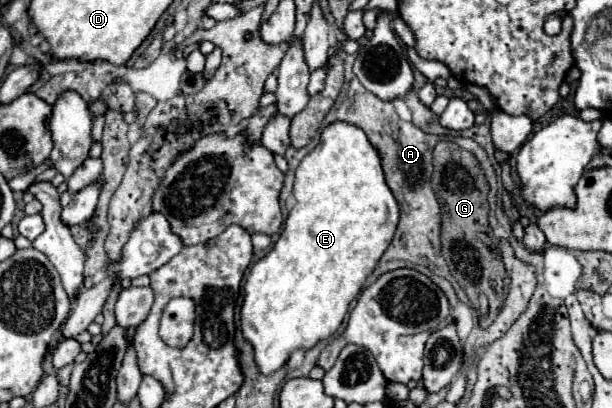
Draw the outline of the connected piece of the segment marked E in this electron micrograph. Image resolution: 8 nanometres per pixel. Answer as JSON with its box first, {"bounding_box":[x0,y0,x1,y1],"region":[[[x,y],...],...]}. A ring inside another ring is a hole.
{"bounding_box":[241,122,399,376],"region":[[[333,122],[329,124],[323,132],[321,132],[321,140],[319,144],[301,160],[301,164],[297,166],[295,170],[295,184],[293,184],[293,196],[295,196],[295,206],[291,208],[287,220],[285,220],[285,230],[281,232],[281,238],[275,242],[275,246],[251,268],[247,280],[245,280],[245,294],[243,294],[243,306],[241,306],[241,332],[243,332],[243,338],[247,342],[251,342],[253,346],[253,352],[255,352],[255,364],[259,368],[261,374],[269,376],[273,372],[277,372],[281,366],[287,364],[289,356],[295,352],[295,350],[311,350],[313,346],[317,346],[321,340],[327,340],[335,334],[335,330],[341,326],[347,310],[349,310],[349,302],[353,298],[357,298],[357,294],[361,292],[363,288],[363,282],[367,280],[367,276],[375,270],[381,254],[387,250],[393,234],[395,234],[395,228],[397,228],[397,222],[399,222],[399,206],[385,182],[385,176],[383,176],[383,168],[381,168],[381,158],[377,154],[377,150],[369,144],[365,132],[353,124],[345,124],[345,122]]]}

